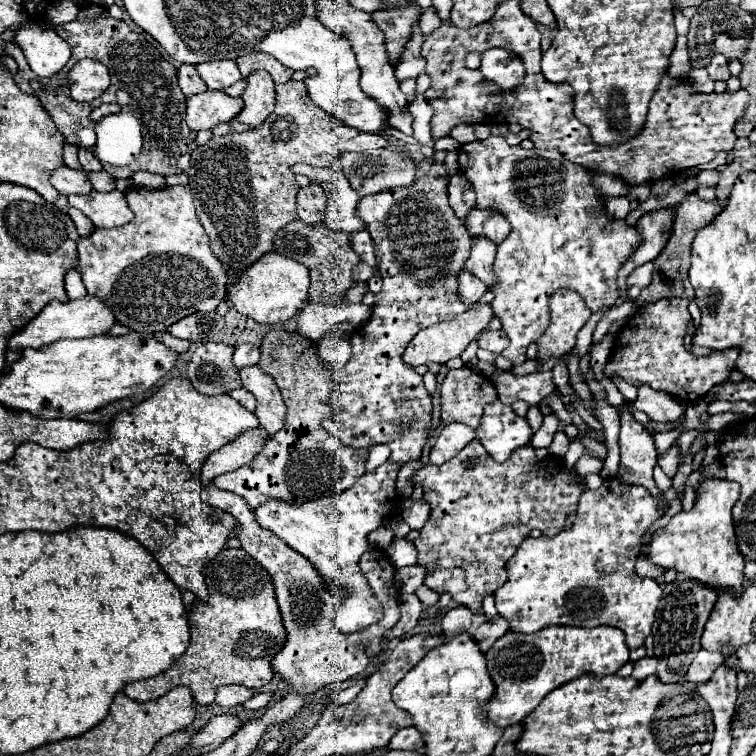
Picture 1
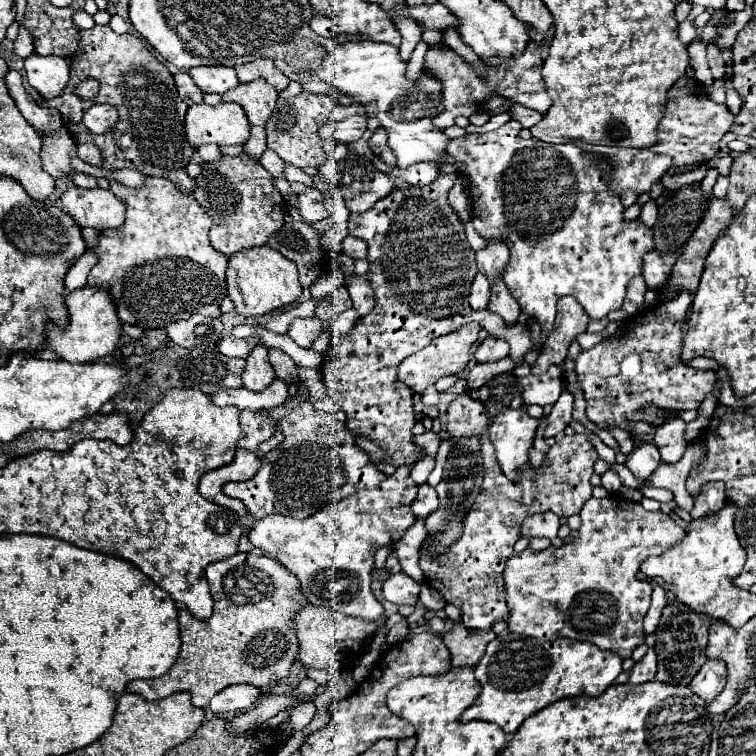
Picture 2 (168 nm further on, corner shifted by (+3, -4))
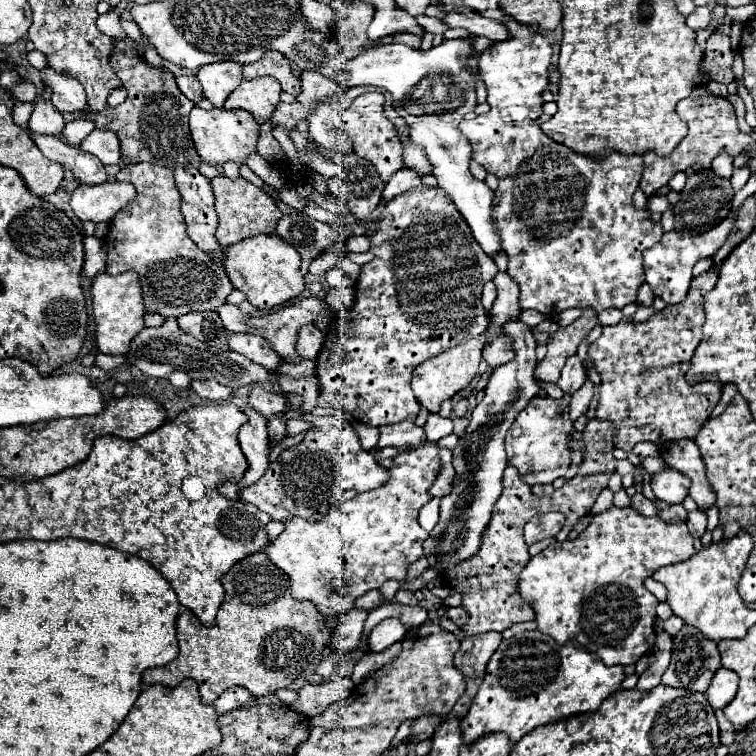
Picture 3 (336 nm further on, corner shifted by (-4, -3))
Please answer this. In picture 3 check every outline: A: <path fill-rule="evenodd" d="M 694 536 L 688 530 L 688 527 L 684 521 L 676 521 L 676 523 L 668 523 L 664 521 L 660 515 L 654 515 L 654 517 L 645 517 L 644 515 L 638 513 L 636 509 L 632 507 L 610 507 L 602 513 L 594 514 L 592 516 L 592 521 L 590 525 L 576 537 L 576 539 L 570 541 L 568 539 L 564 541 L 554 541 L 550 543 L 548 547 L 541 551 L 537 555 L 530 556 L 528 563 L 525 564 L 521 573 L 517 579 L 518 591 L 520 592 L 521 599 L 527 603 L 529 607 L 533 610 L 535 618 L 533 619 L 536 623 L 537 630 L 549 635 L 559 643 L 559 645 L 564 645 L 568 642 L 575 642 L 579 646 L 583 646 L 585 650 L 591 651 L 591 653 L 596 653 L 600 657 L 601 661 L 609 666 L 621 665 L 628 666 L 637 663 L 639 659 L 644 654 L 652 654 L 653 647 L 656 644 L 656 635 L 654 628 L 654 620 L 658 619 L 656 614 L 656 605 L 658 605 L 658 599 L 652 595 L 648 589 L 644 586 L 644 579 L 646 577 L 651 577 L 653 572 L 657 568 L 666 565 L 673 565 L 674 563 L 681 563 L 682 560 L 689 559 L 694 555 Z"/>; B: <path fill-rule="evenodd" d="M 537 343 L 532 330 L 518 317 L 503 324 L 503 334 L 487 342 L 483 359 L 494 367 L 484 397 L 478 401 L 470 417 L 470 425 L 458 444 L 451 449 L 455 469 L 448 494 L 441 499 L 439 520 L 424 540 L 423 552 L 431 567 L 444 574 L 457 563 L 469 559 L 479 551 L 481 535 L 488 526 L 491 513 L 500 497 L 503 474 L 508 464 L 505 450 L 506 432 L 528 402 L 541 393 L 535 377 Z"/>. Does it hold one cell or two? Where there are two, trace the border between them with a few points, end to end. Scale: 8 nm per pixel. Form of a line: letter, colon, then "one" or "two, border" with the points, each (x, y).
A: one
B: two, border (502, 334), (510, 342), (512, 357), (494, 368)

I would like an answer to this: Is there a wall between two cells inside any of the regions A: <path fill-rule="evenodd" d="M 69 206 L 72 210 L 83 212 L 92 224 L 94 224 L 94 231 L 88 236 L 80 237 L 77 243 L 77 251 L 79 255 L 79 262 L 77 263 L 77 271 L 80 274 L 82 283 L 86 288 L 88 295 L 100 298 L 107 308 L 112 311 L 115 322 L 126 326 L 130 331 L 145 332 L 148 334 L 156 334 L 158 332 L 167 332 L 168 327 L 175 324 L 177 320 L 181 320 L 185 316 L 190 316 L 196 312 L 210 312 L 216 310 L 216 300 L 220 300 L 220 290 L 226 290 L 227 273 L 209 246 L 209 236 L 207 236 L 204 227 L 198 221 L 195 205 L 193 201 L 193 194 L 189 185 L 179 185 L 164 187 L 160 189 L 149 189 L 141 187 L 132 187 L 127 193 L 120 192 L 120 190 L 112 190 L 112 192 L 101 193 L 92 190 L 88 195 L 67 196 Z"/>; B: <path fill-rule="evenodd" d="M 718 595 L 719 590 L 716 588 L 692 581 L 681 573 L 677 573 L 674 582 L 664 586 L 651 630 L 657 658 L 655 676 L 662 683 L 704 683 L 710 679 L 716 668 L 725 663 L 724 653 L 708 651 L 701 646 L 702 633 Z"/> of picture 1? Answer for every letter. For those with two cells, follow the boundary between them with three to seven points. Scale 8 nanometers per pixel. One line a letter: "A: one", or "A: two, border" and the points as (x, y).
A: two, border (125, 193), (124, 198), (131, 210), (132, 219), (122, 225), (111, 228), (95, 228)
B: two, border (701, 649), (695, 654), (687, 667), (684, 681)

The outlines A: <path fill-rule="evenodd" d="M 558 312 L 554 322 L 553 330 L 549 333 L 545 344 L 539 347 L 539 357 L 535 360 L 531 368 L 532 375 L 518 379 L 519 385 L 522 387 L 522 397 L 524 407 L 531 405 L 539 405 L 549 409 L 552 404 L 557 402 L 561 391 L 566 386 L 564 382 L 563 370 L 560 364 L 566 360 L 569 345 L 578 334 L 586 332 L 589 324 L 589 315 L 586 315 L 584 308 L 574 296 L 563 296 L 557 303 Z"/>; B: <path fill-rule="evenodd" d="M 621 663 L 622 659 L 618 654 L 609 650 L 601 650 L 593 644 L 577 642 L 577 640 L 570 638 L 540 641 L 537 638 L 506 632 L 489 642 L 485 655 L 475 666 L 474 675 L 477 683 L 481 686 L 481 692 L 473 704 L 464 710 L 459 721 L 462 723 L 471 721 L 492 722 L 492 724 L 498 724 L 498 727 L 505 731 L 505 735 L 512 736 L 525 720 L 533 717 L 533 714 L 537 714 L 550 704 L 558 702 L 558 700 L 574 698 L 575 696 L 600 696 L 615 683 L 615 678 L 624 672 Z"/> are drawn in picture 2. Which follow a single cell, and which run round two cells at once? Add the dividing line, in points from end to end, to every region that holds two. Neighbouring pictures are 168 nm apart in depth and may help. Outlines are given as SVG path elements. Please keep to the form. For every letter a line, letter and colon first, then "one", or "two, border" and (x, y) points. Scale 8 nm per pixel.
A: two, border (559, 365), (551, 365), (543, 373), (532, 375)
B: one

